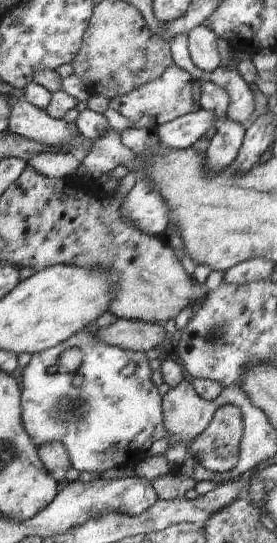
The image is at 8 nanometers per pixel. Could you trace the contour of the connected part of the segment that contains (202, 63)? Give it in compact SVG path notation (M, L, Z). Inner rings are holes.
M200 25L188 33L188 48L194 66L211 73L220 66L220 55L216 49L218 36L208 26Z

